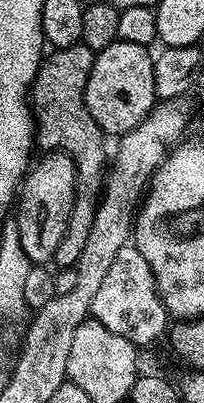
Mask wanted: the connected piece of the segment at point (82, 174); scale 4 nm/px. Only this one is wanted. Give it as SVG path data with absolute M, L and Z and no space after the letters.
M84 43L73 44L70 48L59 48L50 51L41 61L41 68L33 79L31 89L31 107L35 121L35 144L38 149L45 152L65 152L73 159L77 167L77 193L75 194L75 206L71 206L71 218L67 222L67 234L63 234L63 242L59 242L59 250L55 250L52 263L58 269L76 268L79 262L79 254L83 254L83 246L91 235L91 226L95 226L95 214L97 202L101 199L105 187L107 175L107 152L105 156L105 143L107 137L101 131L101 127L91 118L85 101L87 90L87 78L93 65L95 52Z

